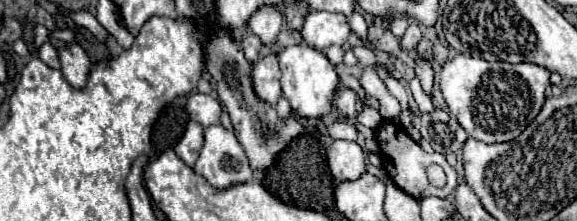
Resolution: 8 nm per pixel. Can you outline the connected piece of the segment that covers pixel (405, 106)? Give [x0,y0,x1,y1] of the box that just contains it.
[377,64,415,116]

